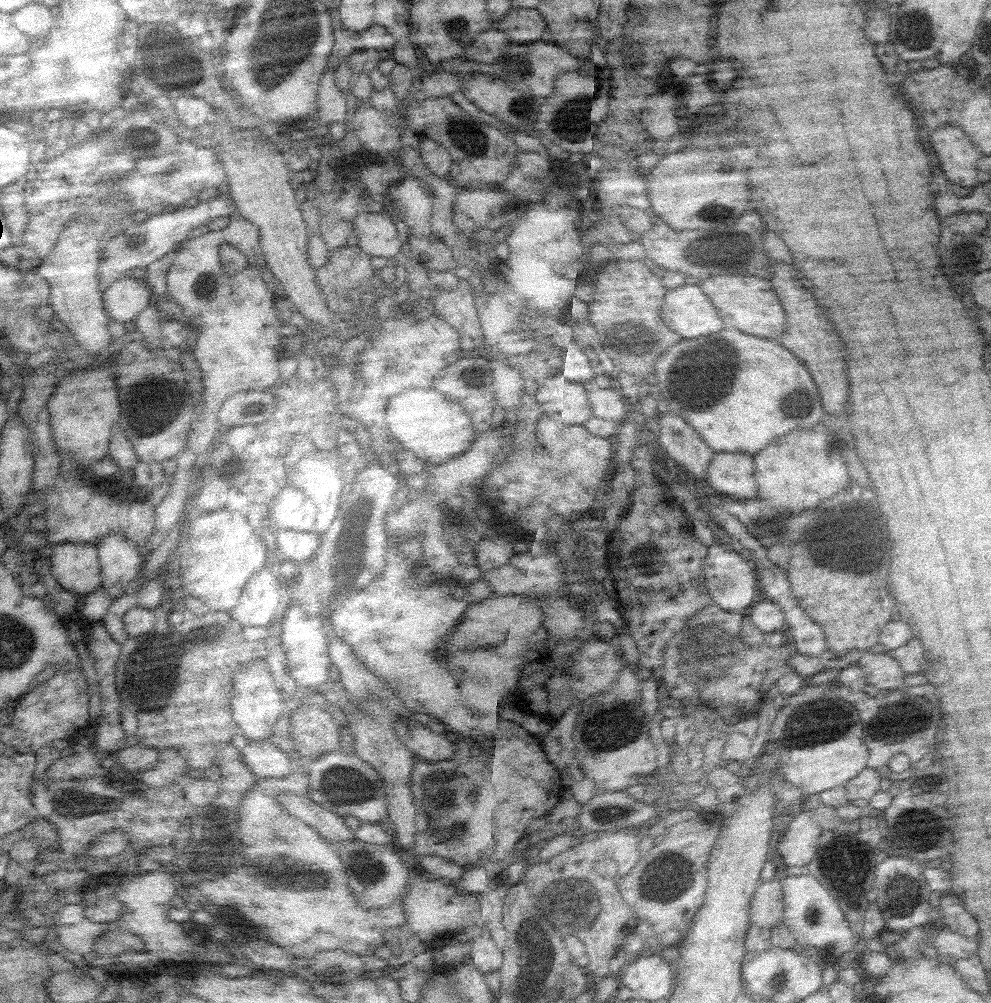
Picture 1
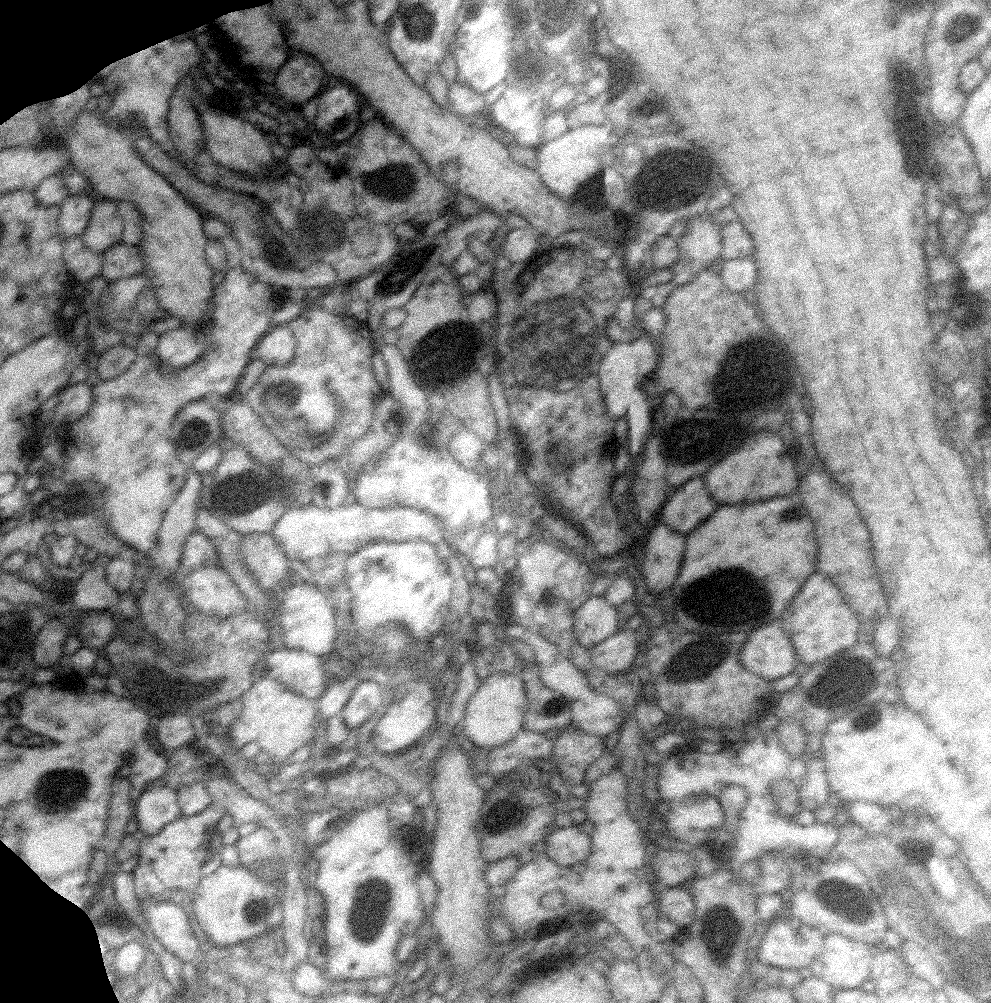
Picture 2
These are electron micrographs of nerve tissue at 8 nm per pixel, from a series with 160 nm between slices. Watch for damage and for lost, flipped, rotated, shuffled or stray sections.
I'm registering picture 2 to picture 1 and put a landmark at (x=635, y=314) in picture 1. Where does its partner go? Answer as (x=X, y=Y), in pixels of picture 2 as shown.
(x=709, y=684)

